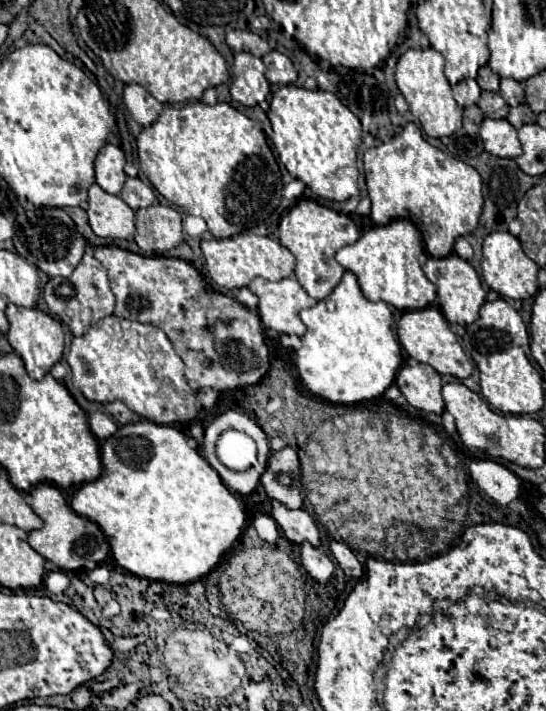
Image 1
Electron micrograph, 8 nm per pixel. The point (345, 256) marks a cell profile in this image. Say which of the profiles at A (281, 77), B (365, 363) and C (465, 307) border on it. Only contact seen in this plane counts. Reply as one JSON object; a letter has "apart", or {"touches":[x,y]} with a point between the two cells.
{"A":"apart","B":{"touches":[362,291]},"C":{"touches":[430,280]}}

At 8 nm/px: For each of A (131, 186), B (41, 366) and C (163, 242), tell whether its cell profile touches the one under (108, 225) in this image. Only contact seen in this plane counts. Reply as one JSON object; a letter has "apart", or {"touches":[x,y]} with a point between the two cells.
{"A":{"touches":[126,203]},"B":"apart","C":{"touches":[134,225]}}

